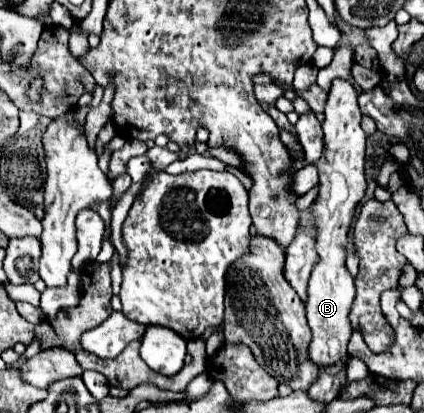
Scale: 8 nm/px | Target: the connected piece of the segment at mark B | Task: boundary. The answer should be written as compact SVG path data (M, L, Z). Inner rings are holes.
M333 79L331 91L325 107L325 149L323 157L315 163L319 169L319 197L313 203L315 213L315 229L317 229L317 253L319 263L313 267L305 311L307 323L311 327L311 343L309 343L309 359L319 367L319 371L335 365L337 361L347 359L347 345L353 333L349 321L349 309L355 297L353 277L345 269L345 245L347 231L355 213L355 205L361 201L367 189L365 181L365 141L367 135L361 129L361 111L357 103L357 89L345 79Z

